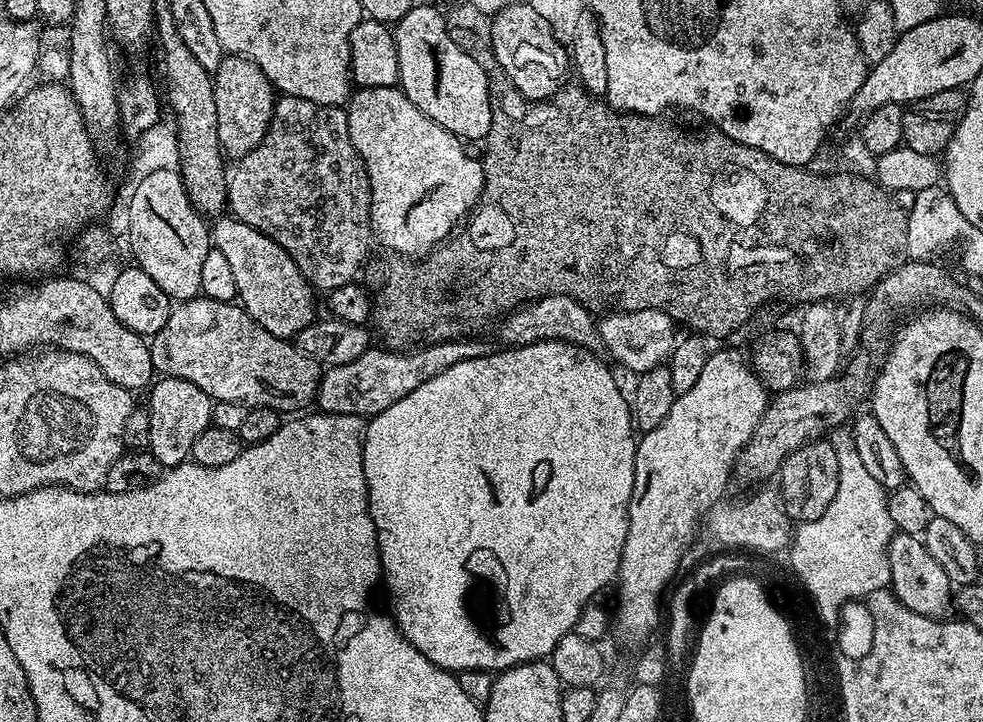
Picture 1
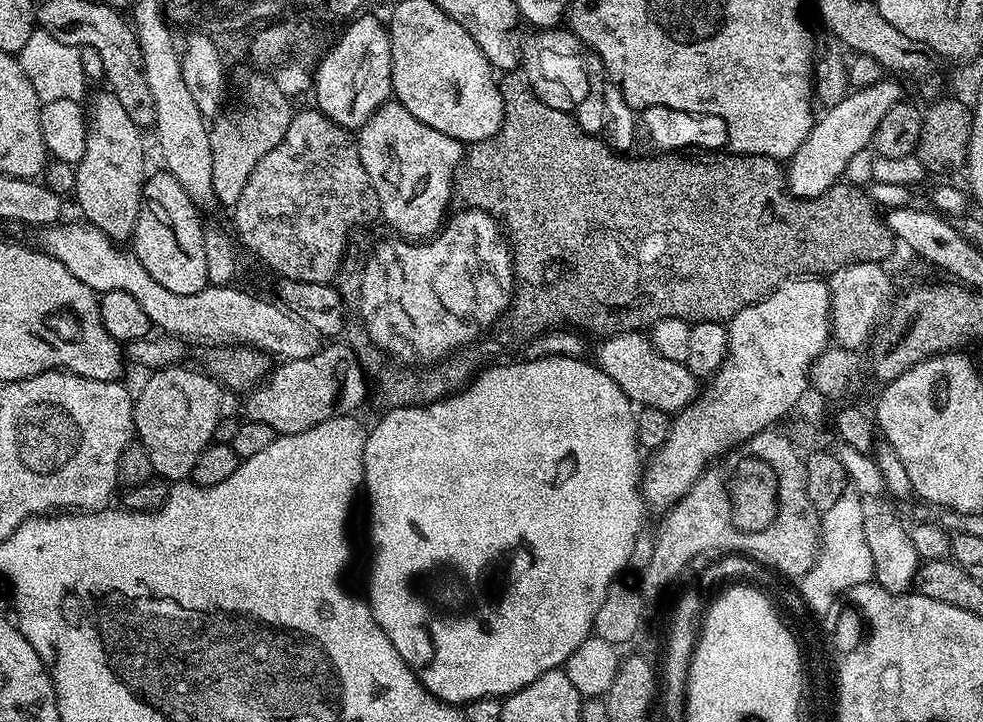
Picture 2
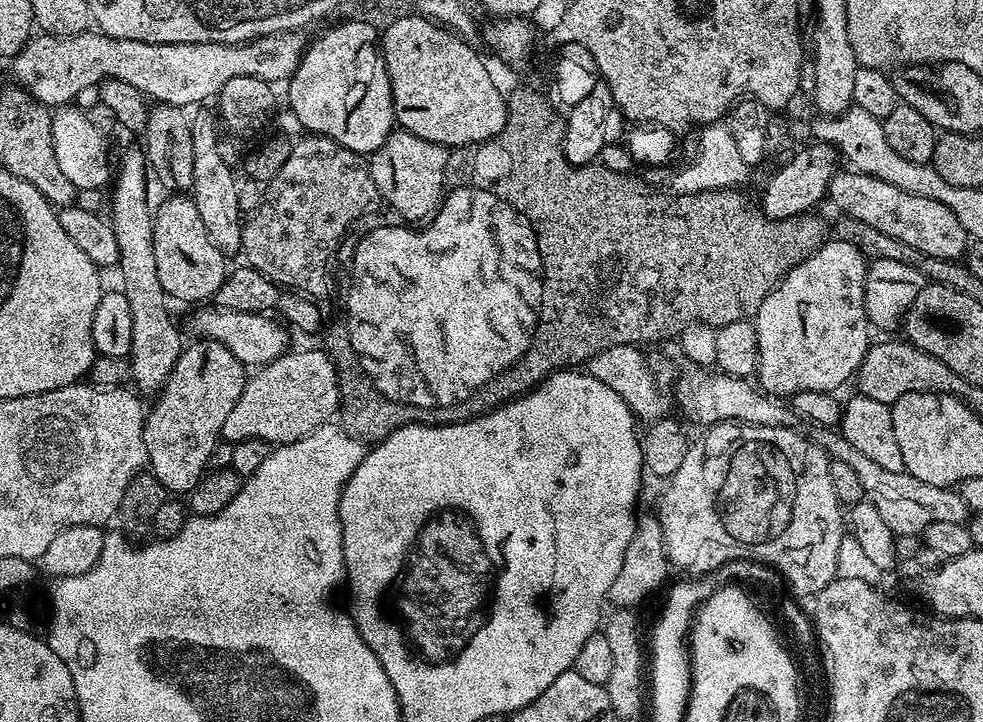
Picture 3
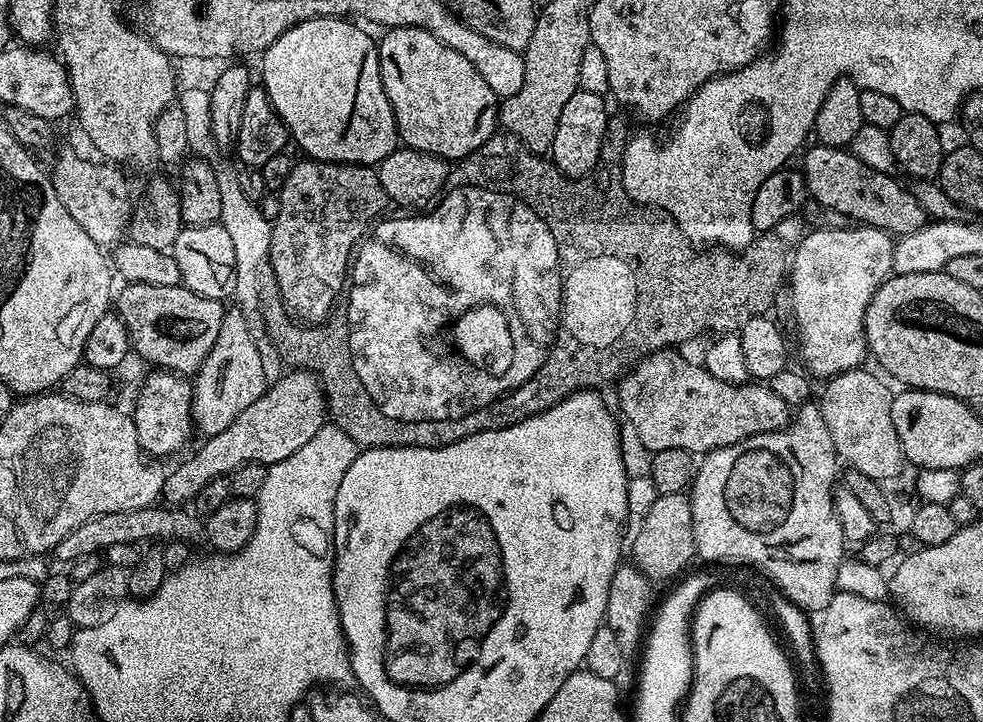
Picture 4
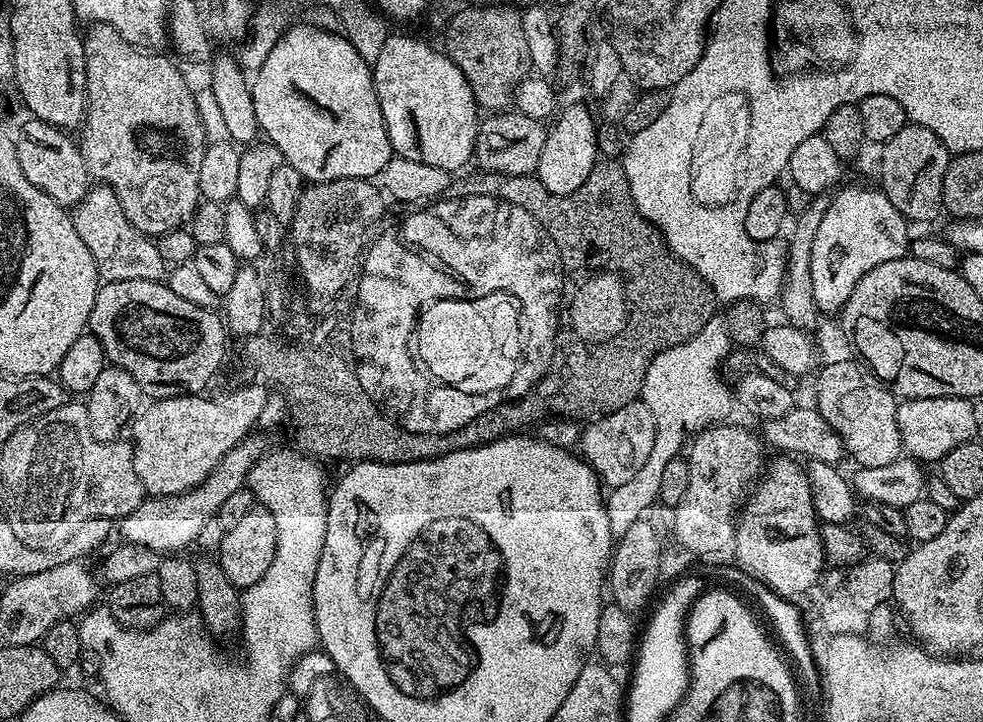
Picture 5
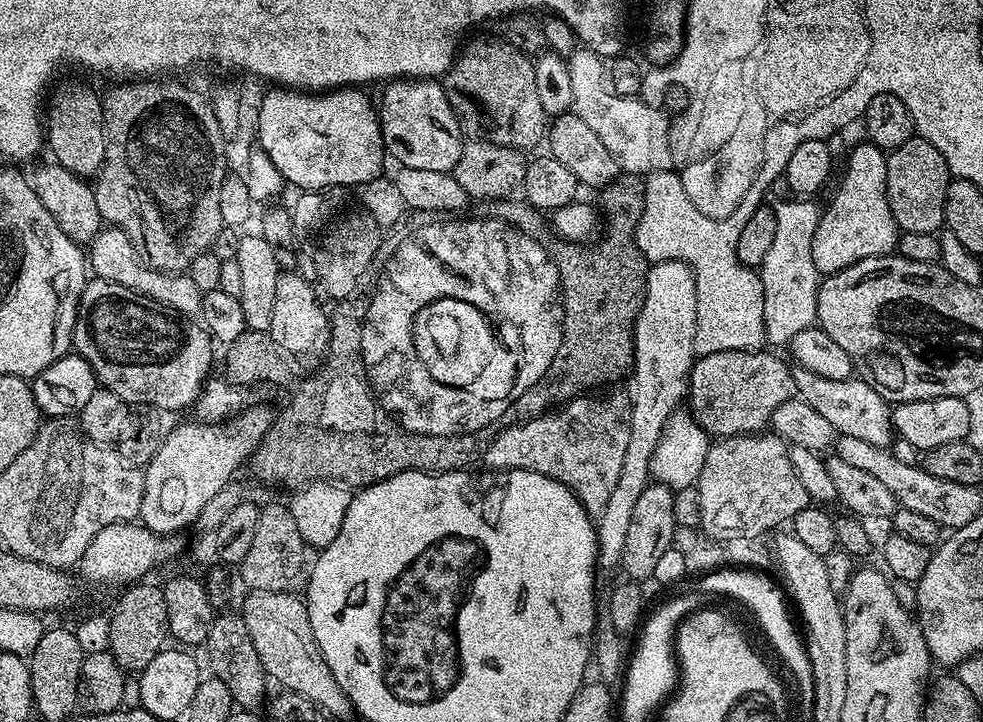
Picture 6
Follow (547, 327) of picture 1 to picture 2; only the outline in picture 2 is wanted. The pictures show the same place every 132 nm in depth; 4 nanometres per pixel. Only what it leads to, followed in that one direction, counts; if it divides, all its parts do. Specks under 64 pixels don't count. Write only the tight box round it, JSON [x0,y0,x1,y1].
[594,331,698,414]

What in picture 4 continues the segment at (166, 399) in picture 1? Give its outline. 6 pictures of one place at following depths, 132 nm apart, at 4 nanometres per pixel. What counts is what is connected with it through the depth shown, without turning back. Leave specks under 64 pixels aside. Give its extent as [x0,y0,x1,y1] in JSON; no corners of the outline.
[191,306,269,438]

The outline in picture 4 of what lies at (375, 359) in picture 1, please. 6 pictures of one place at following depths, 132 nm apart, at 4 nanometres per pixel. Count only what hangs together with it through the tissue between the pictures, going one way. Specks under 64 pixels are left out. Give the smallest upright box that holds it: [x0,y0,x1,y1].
[163,370,326,506]

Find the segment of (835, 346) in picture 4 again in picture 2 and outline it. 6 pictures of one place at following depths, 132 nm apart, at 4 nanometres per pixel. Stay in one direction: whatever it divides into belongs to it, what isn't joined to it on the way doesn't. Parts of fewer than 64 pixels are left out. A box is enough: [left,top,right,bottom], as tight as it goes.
[642,276,833,510]

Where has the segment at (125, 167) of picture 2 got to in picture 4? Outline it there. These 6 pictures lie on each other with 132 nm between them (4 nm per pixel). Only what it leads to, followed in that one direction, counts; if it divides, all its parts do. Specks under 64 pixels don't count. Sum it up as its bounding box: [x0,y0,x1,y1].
[130,370,194,458]

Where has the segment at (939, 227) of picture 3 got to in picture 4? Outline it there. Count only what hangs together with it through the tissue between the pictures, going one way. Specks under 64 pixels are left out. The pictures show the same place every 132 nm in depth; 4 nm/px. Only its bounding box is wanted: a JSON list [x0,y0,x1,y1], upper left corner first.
[802,143,926,237]

